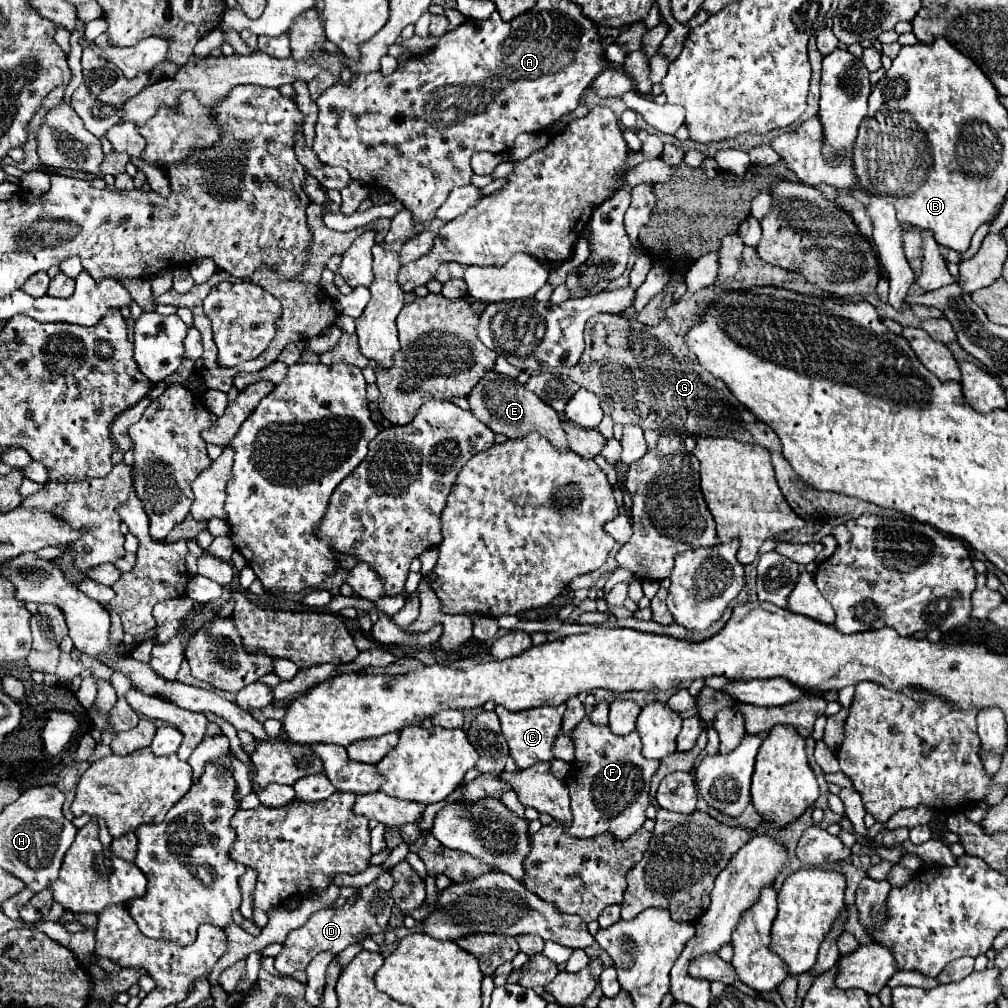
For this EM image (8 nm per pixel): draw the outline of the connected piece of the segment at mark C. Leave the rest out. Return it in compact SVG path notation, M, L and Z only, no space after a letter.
M565 704L547 706L547 708L529 708L523 712L509 712L503 706L497 706L495 712L501 718L501 730L509 744L509 756L515 760L519 770L525 770L537 762L553 760L553 742L555 742L557 732L561 730L561 718L565 712Z

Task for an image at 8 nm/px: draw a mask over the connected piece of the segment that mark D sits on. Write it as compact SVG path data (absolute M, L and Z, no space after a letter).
M383 872L373 884L361 888L357 898L349 898L343 908L325 908L325 910L315 912L301 928L289 932L289 936L283 944L283 950L275 956L275 968L281 974L291 976L297 970L305 970L307 964L319 952L339 954L349 944L357 944L367 936L383 932L387 922L389 922L391 908L393 908L393 898L391 898L391 892L389 892L391 886L393 886L393 878L387 872Z

